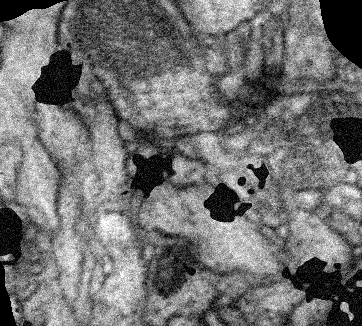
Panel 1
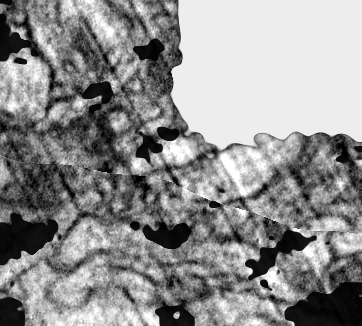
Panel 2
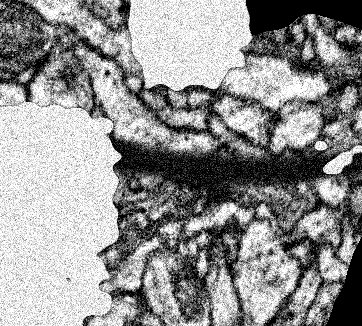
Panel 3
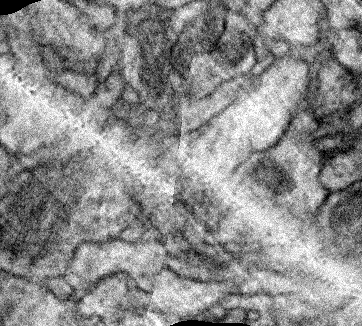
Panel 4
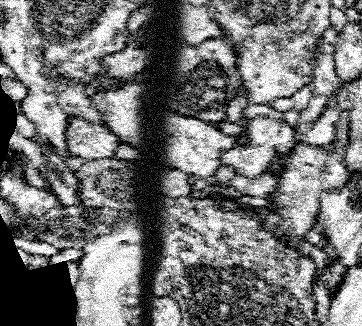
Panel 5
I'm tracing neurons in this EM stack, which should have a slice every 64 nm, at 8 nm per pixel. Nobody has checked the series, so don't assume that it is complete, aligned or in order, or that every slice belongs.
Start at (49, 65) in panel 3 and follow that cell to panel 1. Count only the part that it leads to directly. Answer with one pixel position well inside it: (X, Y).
(177, 285)

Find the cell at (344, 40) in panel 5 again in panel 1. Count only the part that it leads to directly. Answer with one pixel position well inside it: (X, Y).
(56, 311)

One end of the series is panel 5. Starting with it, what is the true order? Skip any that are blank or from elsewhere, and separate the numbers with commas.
5, 1, 4, 2, 3

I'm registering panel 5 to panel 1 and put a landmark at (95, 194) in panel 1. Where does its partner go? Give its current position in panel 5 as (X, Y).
(329, 167)

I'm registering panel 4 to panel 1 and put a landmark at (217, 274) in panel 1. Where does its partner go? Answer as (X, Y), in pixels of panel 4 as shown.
(286, 128)

